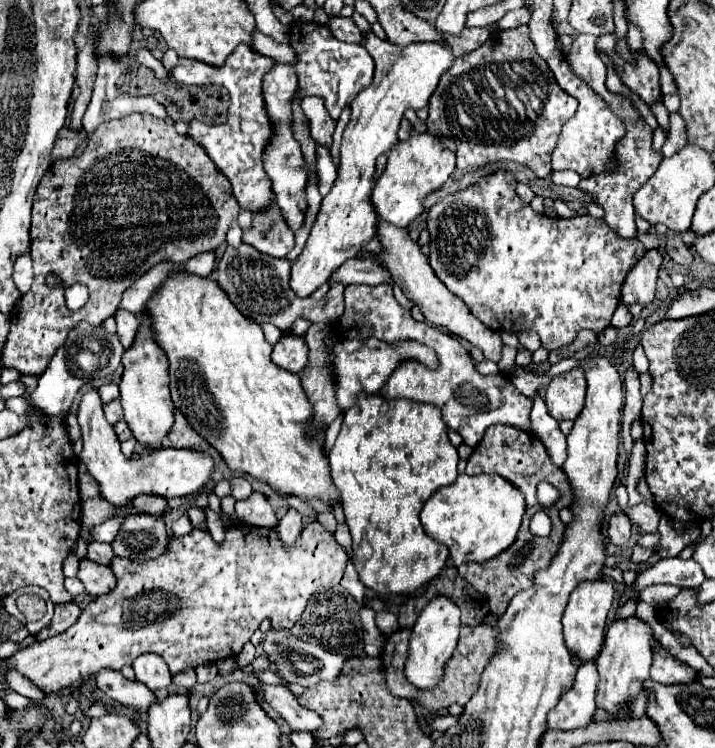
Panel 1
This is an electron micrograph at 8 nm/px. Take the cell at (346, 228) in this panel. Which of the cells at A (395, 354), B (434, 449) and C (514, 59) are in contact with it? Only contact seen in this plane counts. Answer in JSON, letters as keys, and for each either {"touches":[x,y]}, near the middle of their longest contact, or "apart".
{"A":"apart","B":"apart","C":{"touches":[452,65]}}

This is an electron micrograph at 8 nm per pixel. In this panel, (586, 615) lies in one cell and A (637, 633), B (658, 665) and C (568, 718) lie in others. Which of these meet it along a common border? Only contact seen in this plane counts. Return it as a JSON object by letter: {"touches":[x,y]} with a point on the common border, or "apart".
{"A":{"touches":[603,646]},"B":"apart","C":{"touches":[587,662]}}

